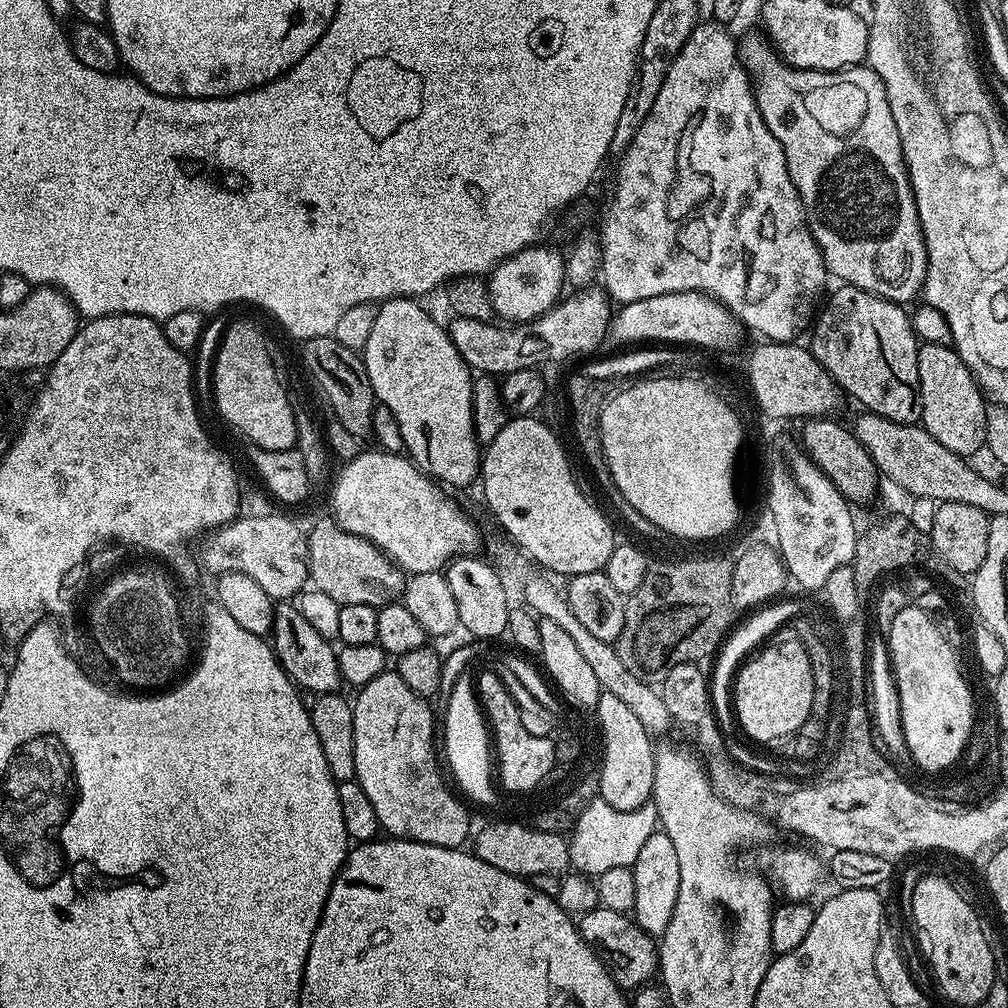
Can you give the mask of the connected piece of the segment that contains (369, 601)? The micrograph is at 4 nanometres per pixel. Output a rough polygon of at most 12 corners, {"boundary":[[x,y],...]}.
{"boundary":[[335,519],[308,538],[311,587],[377,610],[406,573]]}

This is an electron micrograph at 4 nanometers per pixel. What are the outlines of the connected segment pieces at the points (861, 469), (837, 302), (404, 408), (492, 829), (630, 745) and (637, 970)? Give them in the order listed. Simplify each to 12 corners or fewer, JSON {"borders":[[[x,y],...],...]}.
{"borders":[[[808,418],[798,437],[853,505],[882,477],[851,427]],[[840,286],[813,358],[861,409],[920,424],[920,344],[901,305]],[[412,298],[377,307],[362,359],[404,452],[477,479],[474,376]],[[492,824],[474,855],[506,874],[569,871],[568,840],[525,824]],[[601,691],[599,799],[651,801],[656,748],[634,710]],[[629,913],[579,917],[584,941],[618,987],[639,990],[660,967],[657,941]]]}

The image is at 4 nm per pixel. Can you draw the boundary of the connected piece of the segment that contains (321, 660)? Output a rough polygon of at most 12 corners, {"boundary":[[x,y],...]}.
{"boundary":[[292,602],[275,605],[270,643],[297,689],[341,687],[337,649]]}

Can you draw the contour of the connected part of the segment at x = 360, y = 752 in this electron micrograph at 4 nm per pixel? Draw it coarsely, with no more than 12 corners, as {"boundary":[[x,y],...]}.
{"boundary":[[386,670],[352,705],[355,781],[392,838],[460,848],[429,701]]}

